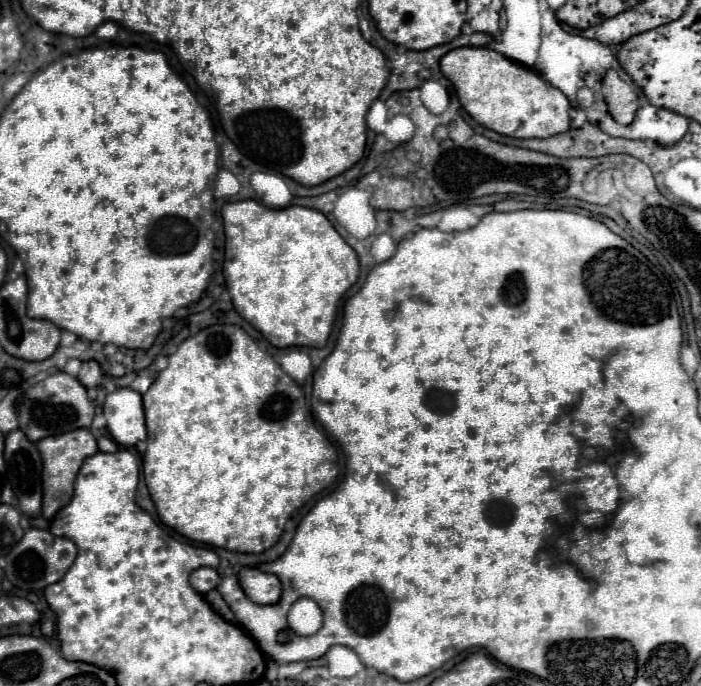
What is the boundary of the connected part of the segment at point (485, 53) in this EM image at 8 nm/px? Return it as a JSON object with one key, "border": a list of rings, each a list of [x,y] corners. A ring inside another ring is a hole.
{"border":[[[485,47],[453,49],[443,55],[441,73],[455,85],[463,109],[477,123],[495,133],[531,139],[557,135],[567,131],[571,125],[567,97],[553,85],[545,83],[541,75],[525,71],[519,63],[505,59],[505,55],[497,51],[489,51]]]}

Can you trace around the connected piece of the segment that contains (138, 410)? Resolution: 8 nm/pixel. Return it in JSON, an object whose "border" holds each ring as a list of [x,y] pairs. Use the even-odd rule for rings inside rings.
{"border":[[[129,387],[115,389],[107,395],[103,405],[107,429],[113,439],[123,447],[133,447],[137,441],[147,439],[145,415],[141,395]]]}

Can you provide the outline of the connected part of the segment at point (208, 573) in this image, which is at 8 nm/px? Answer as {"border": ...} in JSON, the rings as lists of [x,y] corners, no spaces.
{"border":[[[199,567],[199,569],[193,571],[193,575],[189,577],[191,587],[193,587],[195,591],[203,593],[203,595],[209,593],[209,591],[213,591],[213,589],[219,585],[219,581],[221,581],[221,577],[219,577],[217,569],[213,569],[213,567]]]}

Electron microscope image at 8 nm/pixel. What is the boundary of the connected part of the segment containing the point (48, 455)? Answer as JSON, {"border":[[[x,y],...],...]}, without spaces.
{"border":[[[75,429],[69,433],[45,437],[37,443],[37,449],[43,459],[43,511],[41,515],[51,521],[57,515],[57,511],[63,509],[71,501],[73,483],[83,459],[89,455],[95,455],[99,449],[97,449],[97,439],[93,437],[89,429]]]}

